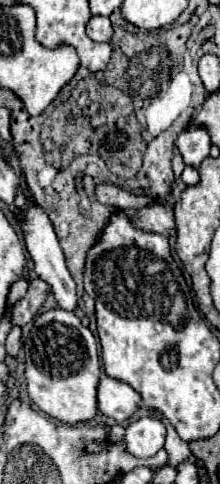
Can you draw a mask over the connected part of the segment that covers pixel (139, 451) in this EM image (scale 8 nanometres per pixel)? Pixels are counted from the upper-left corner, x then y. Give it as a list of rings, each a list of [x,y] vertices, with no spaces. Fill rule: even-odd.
[[[140,417],[126,427],[126,447],[134,457],[152,457],[164,447],[166,427],[160,419],[154,417]]]

